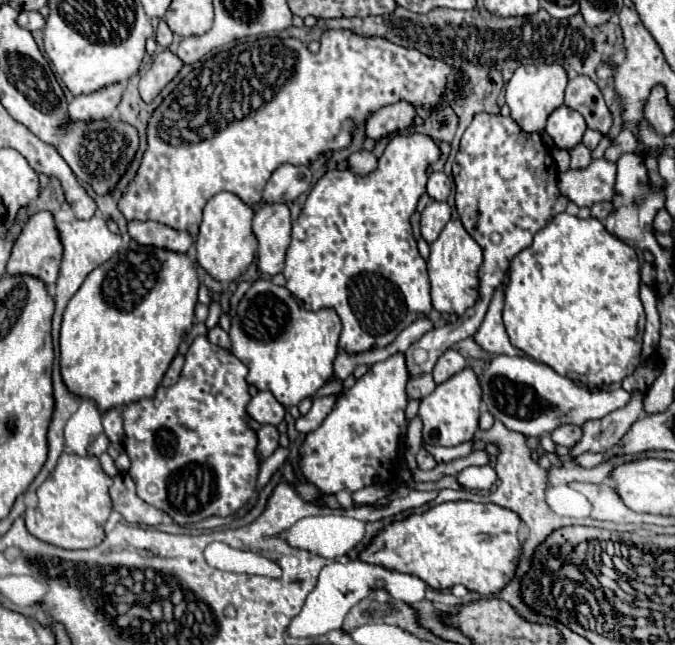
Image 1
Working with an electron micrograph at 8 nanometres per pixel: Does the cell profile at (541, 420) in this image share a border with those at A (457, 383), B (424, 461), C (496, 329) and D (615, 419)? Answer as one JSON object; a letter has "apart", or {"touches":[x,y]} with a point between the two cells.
{"A":{"touches":[481,391]},"B":"apart","C":{"touches":[510,354]},"D":{"touches":[608,412]}}

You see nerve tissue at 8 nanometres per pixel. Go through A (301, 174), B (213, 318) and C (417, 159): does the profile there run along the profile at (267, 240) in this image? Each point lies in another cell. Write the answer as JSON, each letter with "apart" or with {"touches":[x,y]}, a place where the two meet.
{"A":{"touches":[277,202]},"B":"apart","C":{"touches":[287,245]}}

